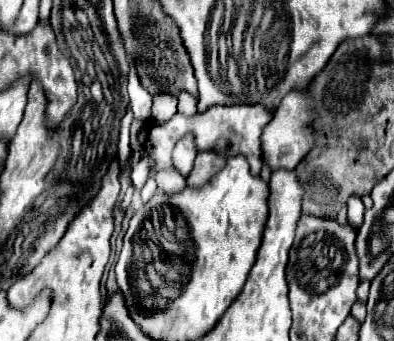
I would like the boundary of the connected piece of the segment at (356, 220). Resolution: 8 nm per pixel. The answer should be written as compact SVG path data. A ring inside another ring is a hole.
M351 196L349 202L347 202L347 206L349 206L349 212L347 212L349 224L353 228L359 228L363 224L363 214L365 214L365 206L363 206L361 198L359 196Z

